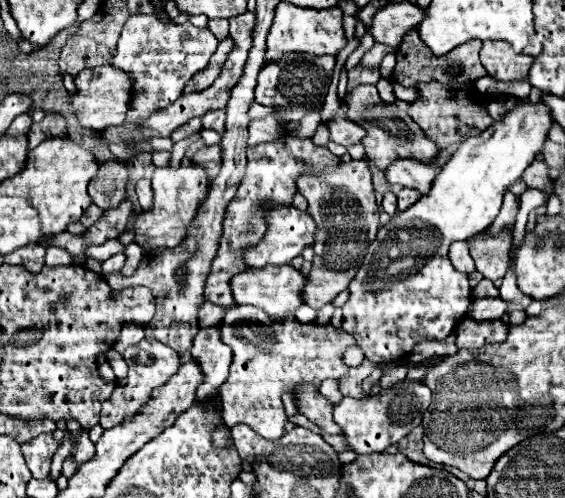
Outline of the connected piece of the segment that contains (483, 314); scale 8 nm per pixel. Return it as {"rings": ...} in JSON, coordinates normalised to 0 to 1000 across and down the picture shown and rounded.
{"rings":[[[857,596],[857,600],[839,600],[832,620],[828,620],[828,637],[842,641],[842,645],[860,645],[860,641],[885,641],[896,620],[899,620],[899,604],[892,604],[888,596]]]}

